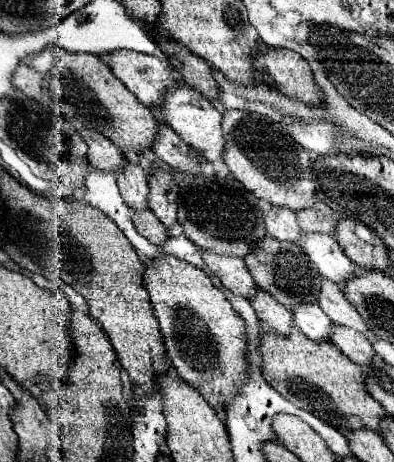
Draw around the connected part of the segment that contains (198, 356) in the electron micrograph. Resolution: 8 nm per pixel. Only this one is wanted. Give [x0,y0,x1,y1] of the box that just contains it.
[143,256,251,414]

